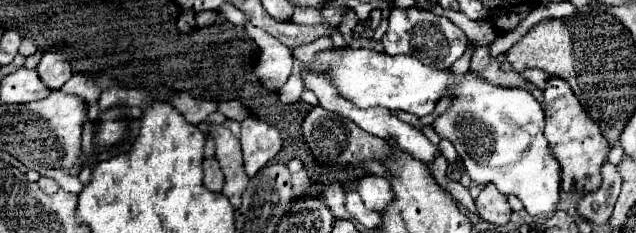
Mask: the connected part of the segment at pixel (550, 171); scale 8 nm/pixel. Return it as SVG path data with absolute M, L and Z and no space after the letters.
M354 48L330 50L330 52L318 54L318 58L310 62L310 66L314 70L322 70L330 74L340 94L346 96L358 108L384 106L392 112L404 110L422 118L434 112L434 106L440 98L452 96L454 98L452 106L444 114L434 118L432 126L442 140L450 140L454 144L454 148L462 158L464 170L470 174L472 182L494 184L502 194L518 196L530 216L548 214L560 202L560 164L556 162L544 138L544 110L528 90L494 86L484 78L474 76L472 72L456 76L450 70L438 70L438 68L426 66L418 58L388 56L388 54L378 54L374 50L354 50Z

